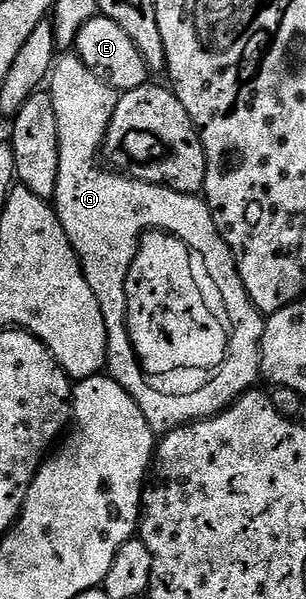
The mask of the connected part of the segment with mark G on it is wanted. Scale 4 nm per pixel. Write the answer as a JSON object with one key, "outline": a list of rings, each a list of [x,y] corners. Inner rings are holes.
{"outline":[[[66,52],[53,62],[47,92],[51,95],[51,103],[55,103],[55,119],[61,125],[59,181],[55,187],[53,201],[59,223],[63,223],[63,231],[71,247],[77,252],[77,258],[81,260],[87,283],[91,283],[91,291],[95,291],[95,299],[99,299],[99,307],[107,323],[108,376],[116,379],[127,391],[127,395],[131,395],[135,403],[139,403],[139,411],[143,411],[147,423],[157,435],[169,433],[191,421],[222,413],[258,384],[261,377],[261,336],[266,318],[251,303],[243,287],[243,279],[239,279],[237,274],[233,253],[215,227],[209,204],[204,196],[195,193],[180,193],[165,185],[137,181],[120,171],[110,171],[108,168],[97,169],[97,157],[99,161],[119,94],[107,82],[99,79],[96,73],[90,71],[76,52]],[[149,223],[173,229],[205,255],[207,265],[213,267],[215,281],[225,293],[229,313],[235,325],[231,361],[213,371],[187,371],[189,377],[209,373],[209,385],[205,385],[205,389],[199,389],[197,393],[189,389],[191,397],[165,397],[151,391],[153,383],[149,381],[153,377],[147,377],[139,371],[123,331],[123,275],[127,273],[127,263],[135,249],[135,235]]]}

